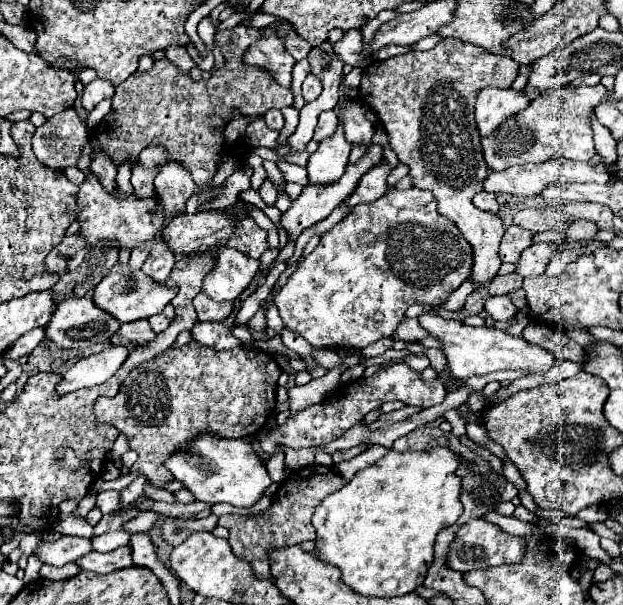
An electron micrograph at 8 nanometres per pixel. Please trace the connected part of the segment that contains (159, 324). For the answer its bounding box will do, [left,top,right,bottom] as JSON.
[149,306,173,332]

